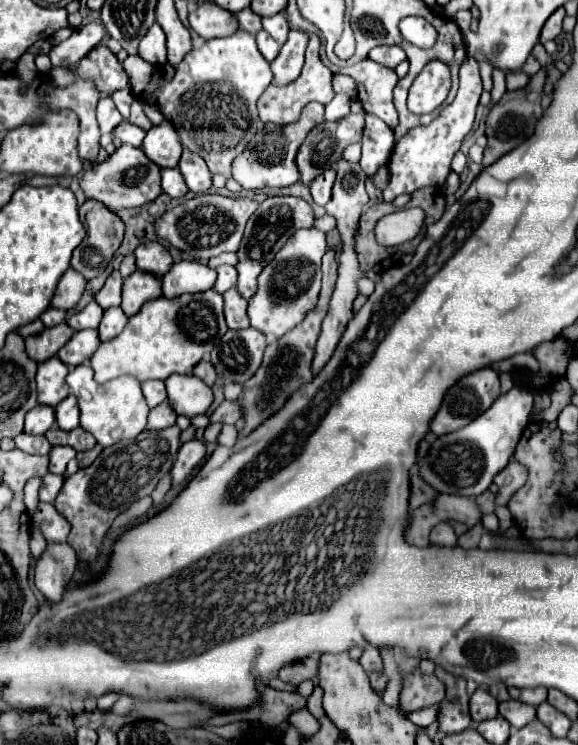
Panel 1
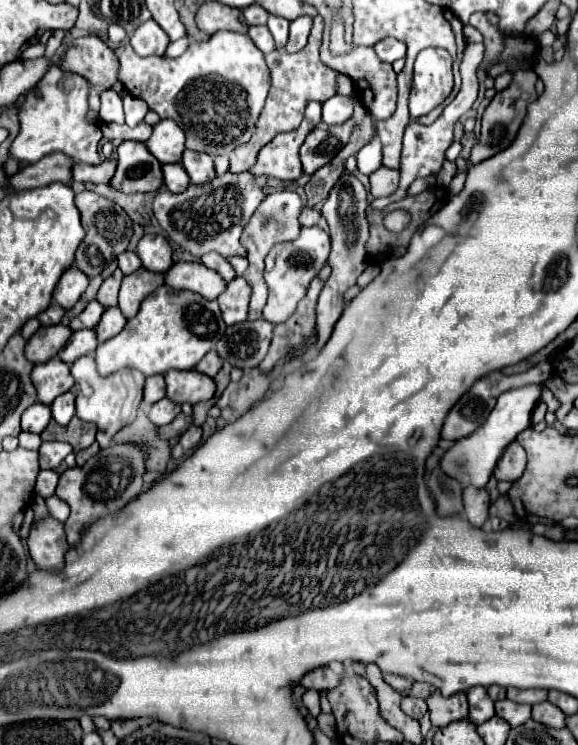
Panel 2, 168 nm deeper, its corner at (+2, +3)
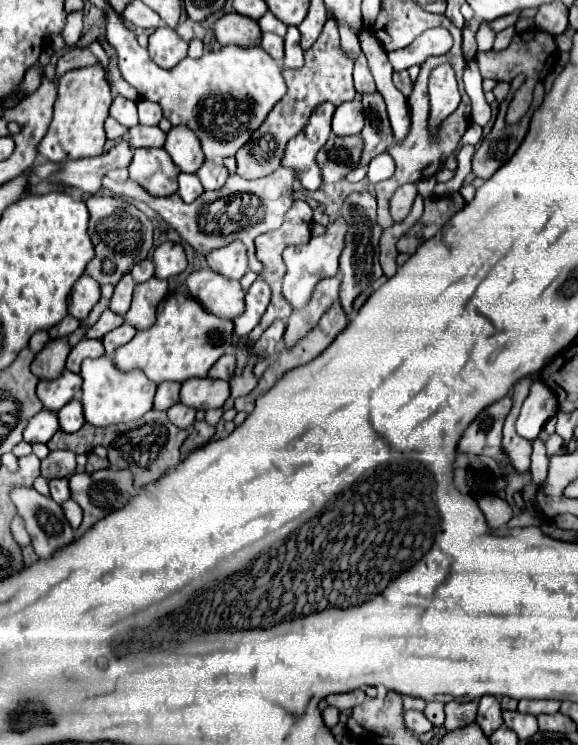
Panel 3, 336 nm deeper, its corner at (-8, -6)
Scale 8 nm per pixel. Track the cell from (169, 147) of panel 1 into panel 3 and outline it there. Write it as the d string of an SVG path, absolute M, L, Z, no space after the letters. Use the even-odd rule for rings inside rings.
M174 126L168 132L164 150L182 172L196 172L204 164L204 152L198 136L184 126Z

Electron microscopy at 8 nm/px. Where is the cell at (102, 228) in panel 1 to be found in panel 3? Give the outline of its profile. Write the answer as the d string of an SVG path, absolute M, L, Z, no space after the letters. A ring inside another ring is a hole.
M90 196L86 200L90 212L90 238L96 248L94 260L86 266L86 274L98 284L116 284L134 264L144 260L152 248L152 222L136 206L122 198L112 196Z

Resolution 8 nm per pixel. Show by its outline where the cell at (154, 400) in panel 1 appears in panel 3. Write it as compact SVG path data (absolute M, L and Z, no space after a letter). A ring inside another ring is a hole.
M162 382L162 384L158 384L156 398L154 398L154 408L156 410L168 410L170 406L178 404L180 386L182 386L180 382Z

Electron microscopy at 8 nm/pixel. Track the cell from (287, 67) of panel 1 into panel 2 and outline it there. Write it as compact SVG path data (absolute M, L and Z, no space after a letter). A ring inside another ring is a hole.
M298 17L290 23L290 39L284 47L286 53L296 53L300 49L304 49L304 45L308 43L308 35L312 29L312 19L310 17Z

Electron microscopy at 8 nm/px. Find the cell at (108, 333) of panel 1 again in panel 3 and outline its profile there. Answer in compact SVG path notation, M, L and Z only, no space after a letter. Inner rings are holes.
M124 322L120 328L108 332L108 334L102 338L104 348L106 348L106 354L112 358L114 352L116 352L116 348L122 346L122 344L126 344L126 342L130 342L130 340L134 338L134 334L136 334L136 328L132 328L128 322Z

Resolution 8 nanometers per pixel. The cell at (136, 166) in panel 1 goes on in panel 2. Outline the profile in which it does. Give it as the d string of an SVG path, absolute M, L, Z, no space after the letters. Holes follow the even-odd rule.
M122 141L118 151L118 167L114 177L110 179L110 185L116 191L122 191L126 195L130 193L148 193L158 191L164 183L162 177L162 165L150 151L146 151L144 143L138 141Z

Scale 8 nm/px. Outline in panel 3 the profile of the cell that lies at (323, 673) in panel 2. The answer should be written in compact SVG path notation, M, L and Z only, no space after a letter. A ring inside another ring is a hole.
M354 690L354 692L346 692L346 694L332 694L326 698L326 702L338 710L352 710L358 704L362 704L366 700L366 694L362 690Z

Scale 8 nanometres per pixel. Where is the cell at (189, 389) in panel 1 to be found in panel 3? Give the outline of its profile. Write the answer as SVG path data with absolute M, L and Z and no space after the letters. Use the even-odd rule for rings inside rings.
M190 378L188 382L182 384L180 390L180 402L196 410L222 408L228 396L230 396L228 382L212 378Z

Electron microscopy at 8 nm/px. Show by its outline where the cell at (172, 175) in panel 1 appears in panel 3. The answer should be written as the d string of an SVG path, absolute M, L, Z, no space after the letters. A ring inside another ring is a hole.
M180 174L178 176L178 184L180 184L180 188L178 188L178 194L180 194L180 198L184 200L184 202L194 202L202 192L204 192L204 188L202 188L202 184L200 184L200 180L198 180L198 176L196 174Z

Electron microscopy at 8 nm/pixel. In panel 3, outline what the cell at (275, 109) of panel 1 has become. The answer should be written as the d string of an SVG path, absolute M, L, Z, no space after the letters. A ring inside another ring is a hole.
M332 20L326 22L322 34L318 40L312 44L312 48L306 50L306 64L300 70L284 70L284 80L288 86L286 96L272 108L264 124L252 134L248 144L244 144L236 152L236 164L238 164L238 176L246 180L256 180L262 176L272 174L274 170L280 168L280 160L284 156L284 148L290 138L294 138L304 124L308 122L308 116L316 108L316 104L330 100L332 104L342 104L348 102L356 96L354 84L352 84L352 66L354 60L348 58L340 46L340 36L338 28Z

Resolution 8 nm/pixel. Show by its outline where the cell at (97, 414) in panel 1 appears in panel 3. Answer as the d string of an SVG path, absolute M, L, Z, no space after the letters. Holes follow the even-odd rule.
M88 358L82 362L80 372L84 384L82 384L82 406L86 422L92 426L110 426L110 424L122 424L128 420L136 420L144 416L148 410L152 410L152 400L156 392L156 384L144 376L142 370L118 370L112 362L112 358Z

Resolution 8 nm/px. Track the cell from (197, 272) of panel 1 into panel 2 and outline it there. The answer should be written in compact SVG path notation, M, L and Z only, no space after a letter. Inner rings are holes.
M178 261L170 267L164 281L176 291L188 289L200 293L206 299L216 299L226 289L224 279L214 269L208 269L204 263Z

